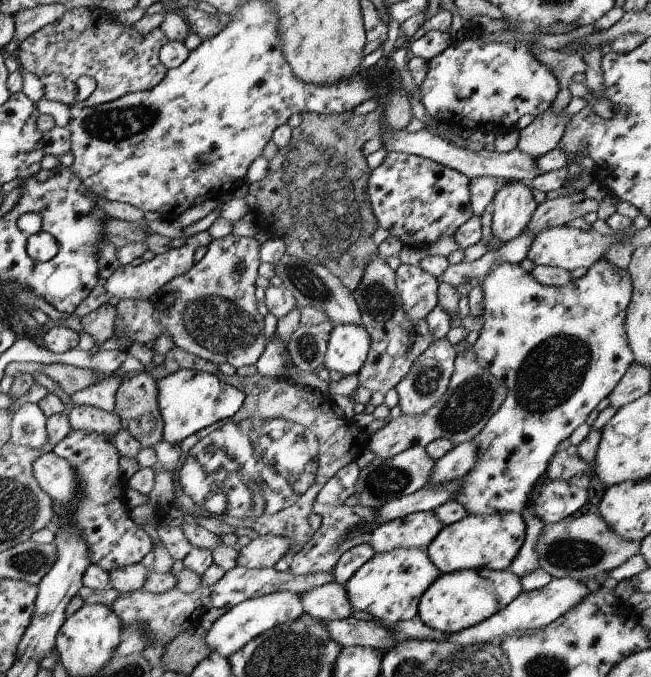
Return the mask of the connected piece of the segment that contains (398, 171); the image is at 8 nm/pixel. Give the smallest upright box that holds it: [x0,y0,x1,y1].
[366,151,472,249]

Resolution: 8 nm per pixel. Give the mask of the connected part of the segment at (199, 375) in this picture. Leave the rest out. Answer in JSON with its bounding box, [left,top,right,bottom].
[156,369,244,445]

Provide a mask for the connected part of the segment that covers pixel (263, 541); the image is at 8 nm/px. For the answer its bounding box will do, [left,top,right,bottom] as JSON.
[236,535,290,569]

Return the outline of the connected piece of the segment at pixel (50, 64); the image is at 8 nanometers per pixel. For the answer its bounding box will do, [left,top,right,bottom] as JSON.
[13,7,168,107]

